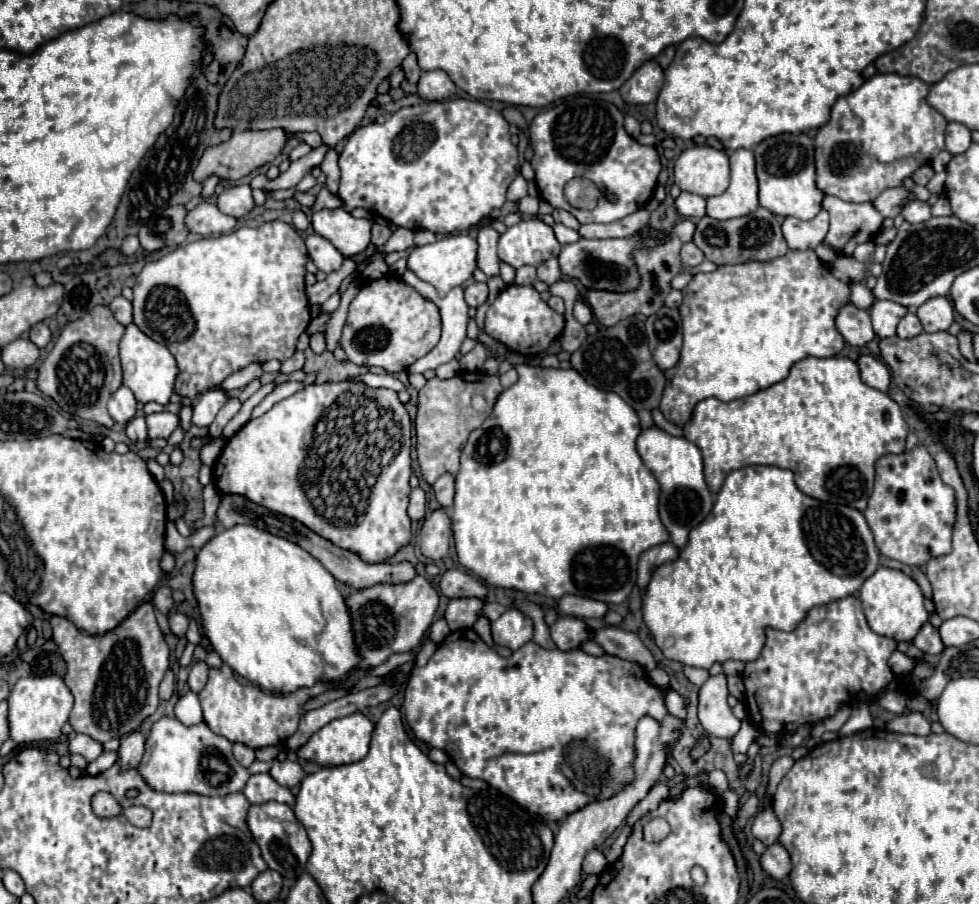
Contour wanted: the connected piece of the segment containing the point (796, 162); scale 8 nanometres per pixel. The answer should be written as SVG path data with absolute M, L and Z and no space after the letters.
M782 133L768 137L754 147L756 177L760 185L760 205L782 217L798 217L802 221L814 219L822 209L824 191L816 185L816 163L814 163L814 139L806 133Z

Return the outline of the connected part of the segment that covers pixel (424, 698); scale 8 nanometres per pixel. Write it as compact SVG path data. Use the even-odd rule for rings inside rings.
M462 629L462 631L454 631L450 633L438 647L438 651L432 655L430 663L426 663L424 667L414 667L410 681L406 685L406 693L404 693L404 711L406 711L406 721L412 727L414 735L424 741L430 747L438 747L444 749L452 761L456 763L456 767L474 779L482 779L488 785L492 785L494 789L506 793L508 797L512 797L518 805L526 807L530 813L542 817L544 821L564 821L570 813L580 811L582 807L586 807L586 795L590 799L610 799L614 795L618 795L620 791L624 791L626 783L634 783L634 759L636 759L636 749L634 749L634 741L636 741L636 723L644 717L650 715L656 721L664 721L668 717L668 707L664 703L666 691L652 685L646 677L646 671L642 665L632 663L632 661L624 661L618 659L614 655L588 655L580 649L572 649L572 651L562 651L562 649L544 649L540 645L536 645L534 641L528 641L526 645L522 645L520 649L516 649L510 657L502 657L496 651L492 651L478 635L474 629Z

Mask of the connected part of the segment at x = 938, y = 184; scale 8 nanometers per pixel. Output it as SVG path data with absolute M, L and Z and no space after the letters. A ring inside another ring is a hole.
M946 171L936 173L936 175L930 179L930 183L928 183L928 191L942 195L942 191L944 191L944 181L946 181Z

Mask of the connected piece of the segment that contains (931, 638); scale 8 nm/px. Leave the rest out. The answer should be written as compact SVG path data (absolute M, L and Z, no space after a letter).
M926 623L918 631L918 635L914 637L912 643L926 655L938 655L938 653L944 651L944 643L942 643L942 639L938 635L938 629L934 629L930 623Z

